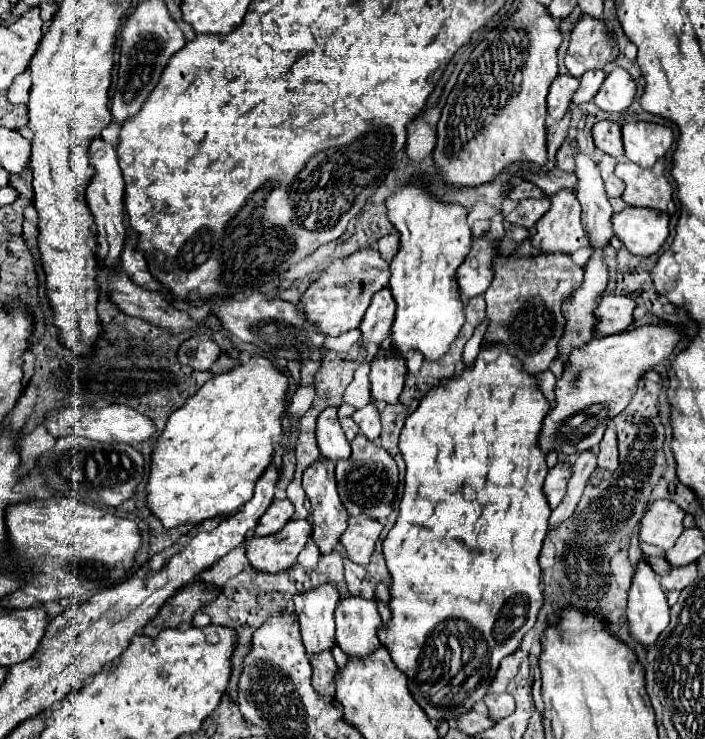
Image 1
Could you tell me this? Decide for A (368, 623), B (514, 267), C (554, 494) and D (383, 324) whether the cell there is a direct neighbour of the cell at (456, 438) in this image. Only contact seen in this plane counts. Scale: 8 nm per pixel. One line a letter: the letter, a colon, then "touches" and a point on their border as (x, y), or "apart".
A: touches (377, 634)
B: touches (512, 355)
C: touches (544, 492)
D: apart

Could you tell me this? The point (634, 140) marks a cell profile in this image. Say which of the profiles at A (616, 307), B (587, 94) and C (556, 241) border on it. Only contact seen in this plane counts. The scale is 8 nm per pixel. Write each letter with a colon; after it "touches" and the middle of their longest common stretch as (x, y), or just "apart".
A: apart
B: apart
C: apart

